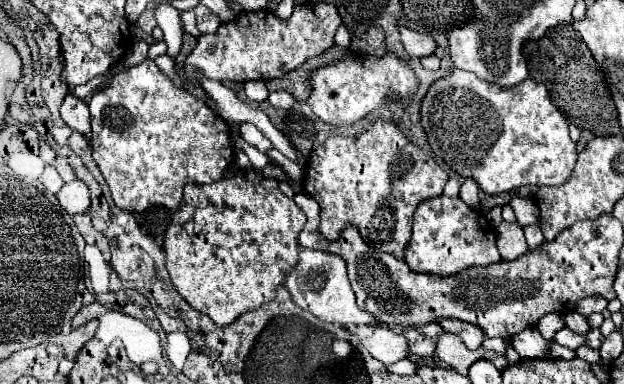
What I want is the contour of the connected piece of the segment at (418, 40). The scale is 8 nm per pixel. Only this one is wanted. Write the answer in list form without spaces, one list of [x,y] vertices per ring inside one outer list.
[[[399,28],[401,30],[401,42],[403,42],[403,48],[409,56],[433,56],[435,50],[439,48],[437,42],[431,38],[431,36],[423,36],[415,30],[409,30],[409,28]]]

